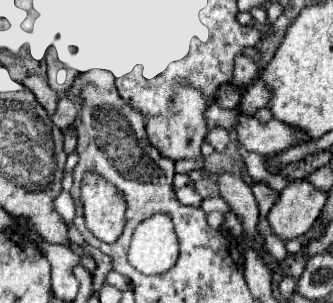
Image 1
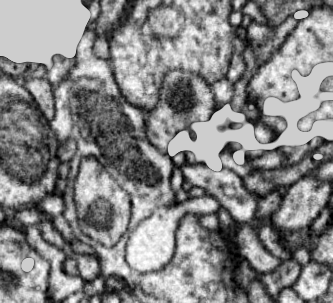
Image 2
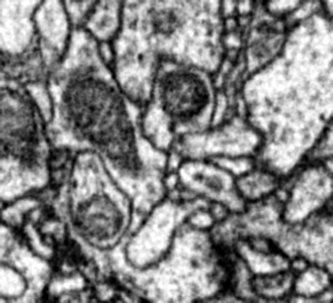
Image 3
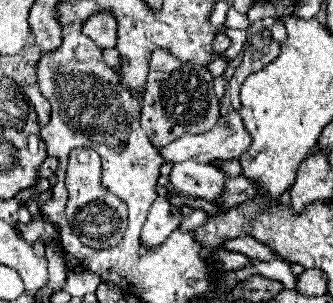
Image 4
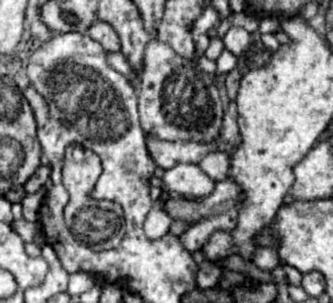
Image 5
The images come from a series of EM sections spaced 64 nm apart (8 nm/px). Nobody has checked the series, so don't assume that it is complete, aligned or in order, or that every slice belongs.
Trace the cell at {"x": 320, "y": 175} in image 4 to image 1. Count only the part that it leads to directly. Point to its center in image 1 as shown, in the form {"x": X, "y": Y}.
{"x": 300, "y": 205}

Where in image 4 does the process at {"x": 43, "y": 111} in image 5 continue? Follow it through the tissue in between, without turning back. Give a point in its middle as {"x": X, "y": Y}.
{"x": 40, "y": 103}

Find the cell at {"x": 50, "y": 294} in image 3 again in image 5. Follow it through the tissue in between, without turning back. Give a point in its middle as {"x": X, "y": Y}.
{"x": 80, "y": 282}

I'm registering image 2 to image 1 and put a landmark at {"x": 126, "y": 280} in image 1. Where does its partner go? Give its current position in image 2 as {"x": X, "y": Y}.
{"x": 126, "y": 280}

